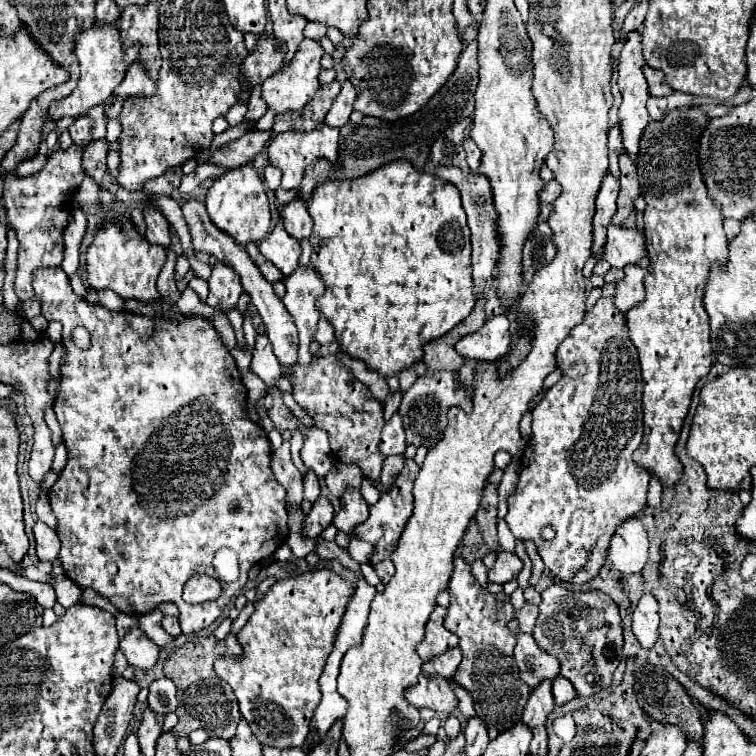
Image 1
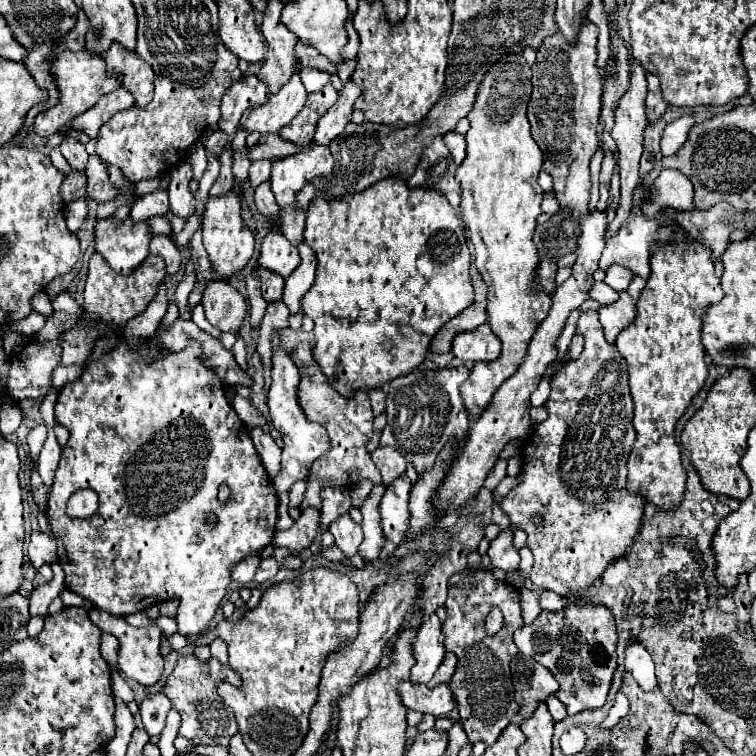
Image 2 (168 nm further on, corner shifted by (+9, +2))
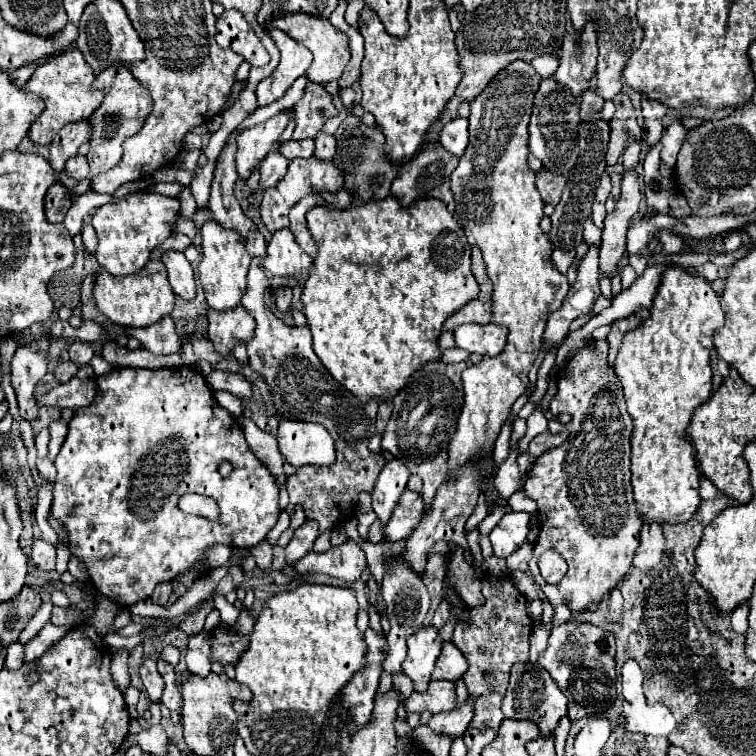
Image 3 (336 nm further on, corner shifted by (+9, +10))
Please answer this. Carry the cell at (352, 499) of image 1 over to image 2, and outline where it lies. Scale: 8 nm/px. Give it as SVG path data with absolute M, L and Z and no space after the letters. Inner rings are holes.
M348 514L340 516L336 522L332 522L330 532L336 538L336 546L346 554L346 556L356 556L358 546L362 544L362 528L356 524Z

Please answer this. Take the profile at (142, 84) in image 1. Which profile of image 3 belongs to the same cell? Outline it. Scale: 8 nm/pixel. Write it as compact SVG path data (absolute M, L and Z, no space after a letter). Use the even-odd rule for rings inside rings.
M80 120L76 124L66 124L56 138L50 142L50 164L56 172L60 172L70 156L78 152L78 146L88 140L92 134L92 122Z

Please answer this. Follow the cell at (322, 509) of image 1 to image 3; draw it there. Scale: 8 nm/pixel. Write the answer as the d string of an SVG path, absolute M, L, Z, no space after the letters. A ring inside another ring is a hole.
M306 520L292 536L292 540L286 546L286 562L292 564L296 560L300 560L304 554L308 554L312 550L312 544L318 536L318 528L316 528L316 520Z

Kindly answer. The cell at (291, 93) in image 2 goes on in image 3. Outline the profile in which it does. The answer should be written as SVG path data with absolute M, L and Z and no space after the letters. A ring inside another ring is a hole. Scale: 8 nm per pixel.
M280 110L276 116L268 118L262 124L256 124L252 128L242 130L236 136L238 152L236 152L236 170L240 178L248 178L252 168L258 168L262 158L272 150L272 146L278 142L280 134L288 126L288 110Z

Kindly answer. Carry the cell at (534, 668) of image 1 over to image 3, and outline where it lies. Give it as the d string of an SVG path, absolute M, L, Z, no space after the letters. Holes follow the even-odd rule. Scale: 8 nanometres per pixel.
M514 664L510 672L510 686L506 690L506 696L502 700L502 712L506 718L524 718L538 724L542 734L554 732L558 720L566 714L568 698L556 688L552 676L540 666L540 664Z

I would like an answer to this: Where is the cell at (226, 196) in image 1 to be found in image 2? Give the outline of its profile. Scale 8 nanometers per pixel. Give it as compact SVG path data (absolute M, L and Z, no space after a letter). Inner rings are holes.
M228 192L228 196L218 196L218 200L208 200L206 210L204 210L204 220L202 220L202 244L208 252L212 270L222 278L228 280L234 274L238 274L248 260L254 254L254 234L244 226L242 222L242 206L240 206L240 196L234 192Z

